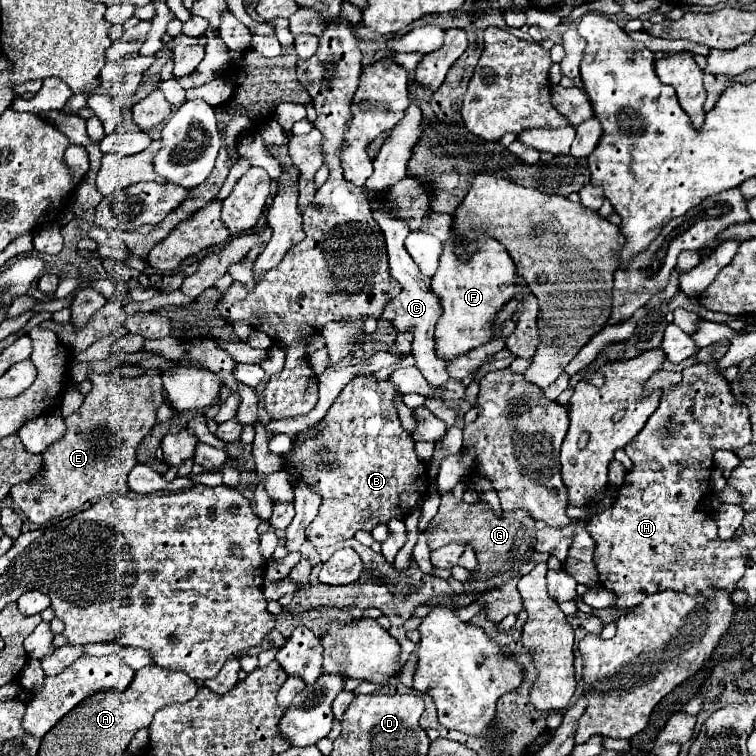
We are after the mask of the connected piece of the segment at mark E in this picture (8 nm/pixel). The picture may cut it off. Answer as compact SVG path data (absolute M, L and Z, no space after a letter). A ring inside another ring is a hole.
M147 369L141 377L131 379L127 383L119 383L113 373L89 373L89 381L93 383L91 395L85 397L81 409L69 417L65 417L67 423L67 435L61 439L61 443L51 445L43 453L43 475L37 483L19 483L11 489L11 497L17 503L17 507L33 521L33 523L47 523L53 517L59 517L67 511L75 511L83 507L87 501L103 497L103 495L127 495L127 475L137 465L135 451L143 437L151 431L155 425L155 411L165 401L163 399L163 385L161 385L161 371L159 369Z

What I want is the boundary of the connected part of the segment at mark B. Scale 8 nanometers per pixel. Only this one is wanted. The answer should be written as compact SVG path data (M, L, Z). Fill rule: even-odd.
M373 373L355 375L345 385L339 399L329 409L329 413L315 425L315 429L319 429L319 435L305 439L303 443L293 443L291 449L283 455L283 469L289 473L289 483L295 485L303 481L323 499L317 517L307 527L307 539L315 547L329 547L343 539L351 539L359 529L373 531L375 525L379 523L387 525L391 519L403 521L409 513L421 509L429 487L427 465L417 459L415 441L401 427L395 407L397 395L399 389L391 381L379 381L375 379ZM327 427L341 427L341 431L335 435L335 447L329 453L327 453Z

